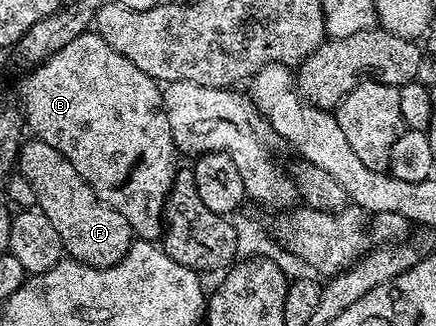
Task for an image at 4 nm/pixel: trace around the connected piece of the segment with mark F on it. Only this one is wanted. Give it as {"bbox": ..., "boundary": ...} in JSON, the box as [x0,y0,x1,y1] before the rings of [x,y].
{"bbox":[16,138,132,267],"boundary":[[[35,138],[23,142],[22,150],[18,153],[16,167],[20,174],[31,183],[32,189],[36,192],[37,210],[42,211],[44,217],[48,217],[48,221],[52,221],[52,229],[56,229],[56,233],[60,233],[62,250],[69,258],[89,267],[111,267],[126,256],[132,242],[132,232],[128,221],[124,221],[124,217],[120,217],[120,213],[116,213],[116,209],[112,209],[107,203],[100,201],[96,197],[96,193],[84,181],[84,177],[80,177],[80,173],[76,173],[76,169],[72,169],[70,162],[59,151],[52,149],[52,145]]]}

